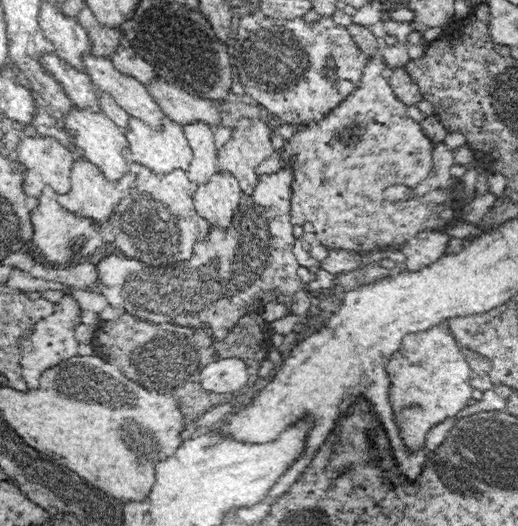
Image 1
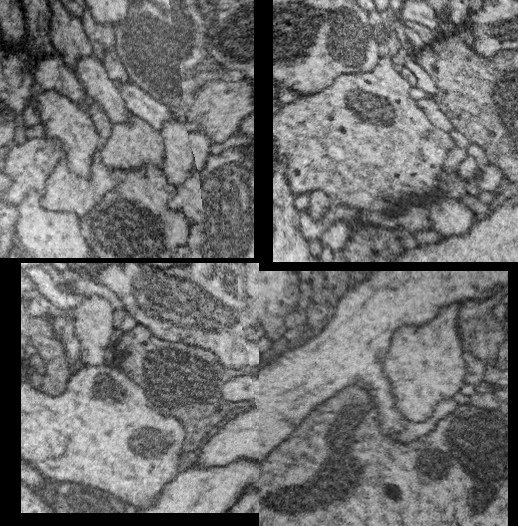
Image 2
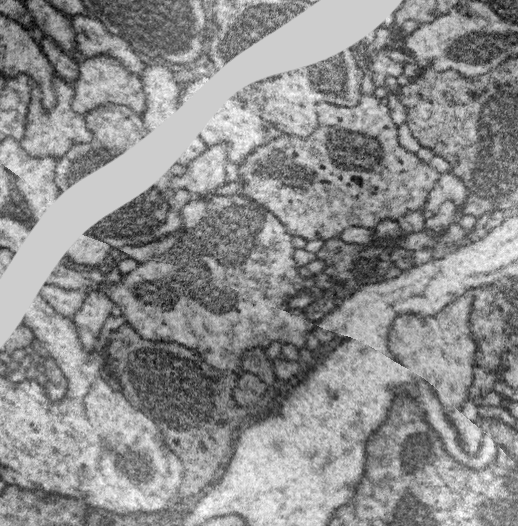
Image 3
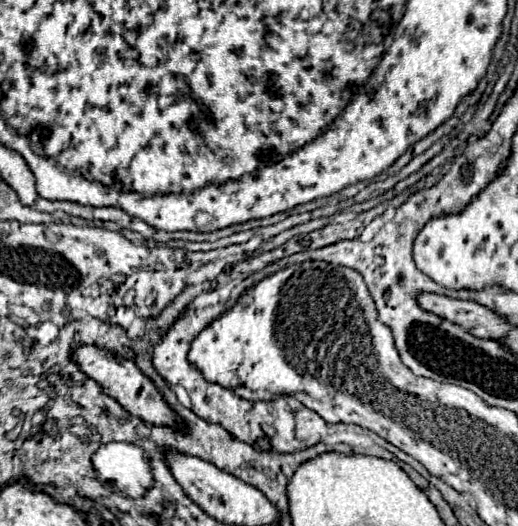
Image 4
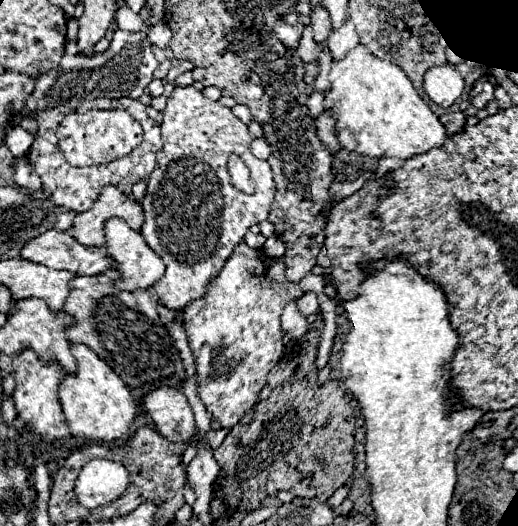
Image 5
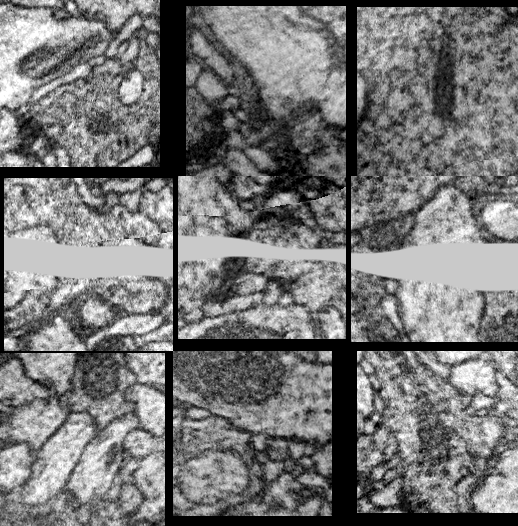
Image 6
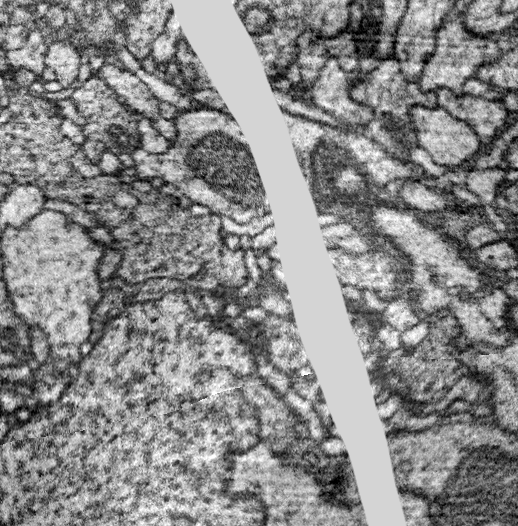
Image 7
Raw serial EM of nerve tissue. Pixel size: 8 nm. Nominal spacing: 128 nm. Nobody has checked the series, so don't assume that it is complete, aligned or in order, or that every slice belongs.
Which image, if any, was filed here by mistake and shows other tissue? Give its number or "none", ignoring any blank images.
4

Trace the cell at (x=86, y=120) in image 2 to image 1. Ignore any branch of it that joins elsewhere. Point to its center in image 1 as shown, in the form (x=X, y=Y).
(x=101, y=140)

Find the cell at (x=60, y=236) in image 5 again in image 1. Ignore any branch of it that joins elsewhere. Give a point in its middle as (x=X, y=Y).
(x=201, y=140)

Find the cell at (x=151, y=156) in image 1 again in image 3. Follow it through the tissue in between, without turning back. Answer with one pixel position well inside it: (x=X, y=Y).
(x=104, y=80)

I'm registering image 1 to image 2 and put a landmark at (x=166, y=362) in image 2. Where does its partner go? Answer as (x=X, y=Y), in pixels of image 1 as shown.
(x=142, y=349)

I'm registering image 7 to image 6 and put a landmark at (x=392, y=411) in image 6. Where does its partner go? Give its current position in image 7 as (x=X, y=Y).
(x=87, y=160)

